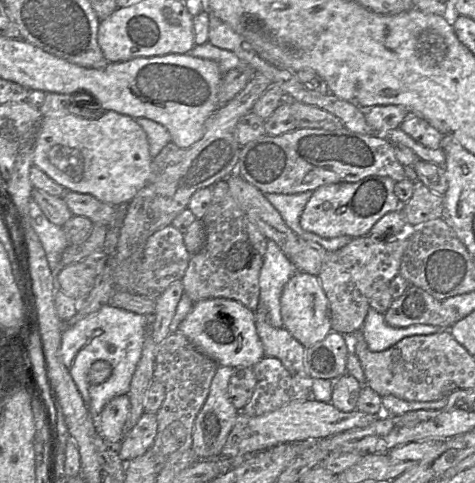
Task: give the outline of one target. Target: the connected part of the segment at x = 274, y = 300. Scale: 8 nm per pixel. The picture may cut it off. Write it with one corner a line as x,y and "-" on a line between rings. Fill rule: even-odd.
268,240
259,274
259,303
266,307
269,321
274,327
283,327
281,295
284,286
296,272
293,263
281,251
276,242

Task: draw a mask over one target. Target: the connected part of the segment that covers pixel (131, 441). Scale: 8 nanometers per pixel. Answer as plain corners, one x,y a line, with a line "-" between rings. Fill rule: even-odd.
144,412
118,446
120,458
129,462
151,449
157,435
157,414

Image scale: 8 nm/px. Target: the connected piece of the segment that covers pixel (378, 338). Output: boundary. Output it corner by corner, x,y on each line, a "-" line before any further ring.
372,308
368,309
360,329
369,350
373,352
386,350
407,336
434,334
441,330
439,326
426,324
392,327
385,322
384,313

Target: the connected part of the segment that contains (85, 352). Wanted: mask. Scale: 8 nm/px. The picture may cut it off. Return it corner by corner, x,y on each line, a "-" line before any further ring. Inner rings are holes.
107,304
98,311
79,320
74,325
65,325
60,347
61,360
92,414
95,428
100,435
99,414
111,399
128,394
132,376
141,358
150,321
151,316
137,314
-
96,360
103,360
109,363
112,367
112,373
103,383
90,385
88,382
88,372

